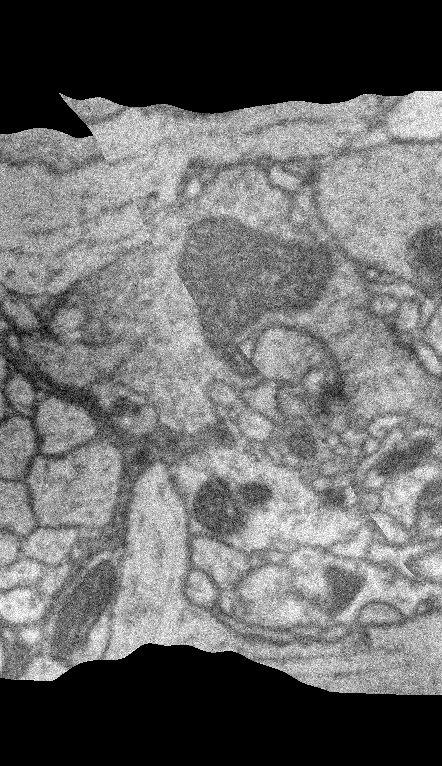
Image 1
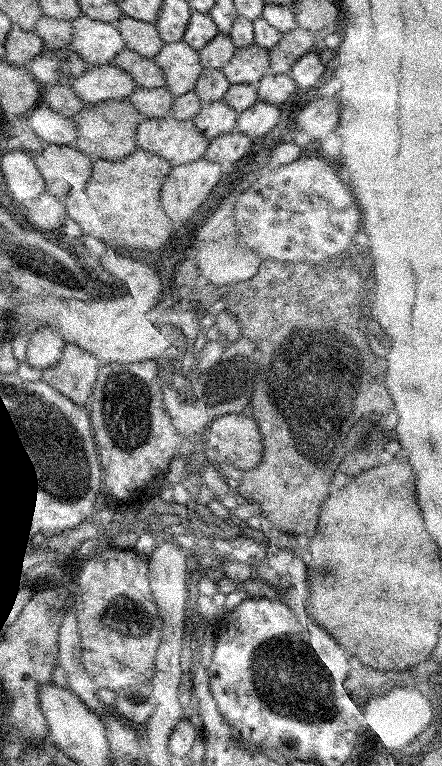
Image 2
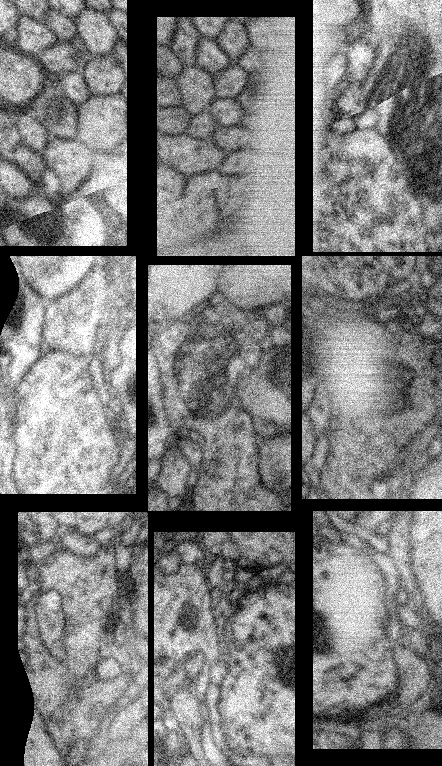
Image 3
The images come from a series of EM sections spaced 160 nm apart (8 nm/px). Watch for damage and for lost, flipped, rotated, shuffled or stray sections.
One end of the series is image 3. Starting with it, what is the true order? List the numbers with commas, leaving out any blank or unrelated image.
3, 2, 1

